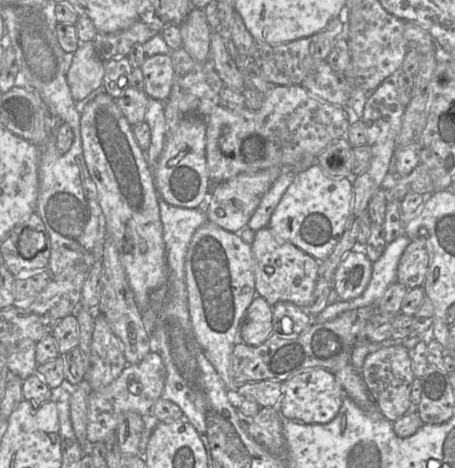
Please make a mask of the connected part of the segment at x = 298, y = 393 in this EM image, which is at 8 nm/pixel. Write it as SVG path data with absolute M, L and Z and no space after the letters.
M312 368L281 383L282 395L279 406L283 419L305 424L325 424L330 422L339 412L344 398L344 390L333 372L325 368Z

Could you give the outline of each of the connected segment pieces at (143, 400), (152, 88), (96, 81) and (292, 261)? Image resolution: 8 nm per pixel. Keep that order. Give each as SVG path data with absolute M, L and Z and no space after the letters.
M150 351L144 359L137 364L127 364L120 375L109 385L91 390L88 394L88 425L87 437L91 443L106 442L110 437L117 437L117 429L123 420L123 414L132 411L143 416L150 413L151 407L161 397L165 384L166 370L160 355Z
M157 54L145 58L140 66L144 77L144 92L149 98L165 102L173 84L174 69L170 55Z
M91 41L79 43L67 72L72 98L79 106L102 90L104 63Z
M268 226L255 231L250 246L255 259L256 295L263 297L271 306L278 301L289 301L306 308L319 278L320 261L292 243L280 240Z

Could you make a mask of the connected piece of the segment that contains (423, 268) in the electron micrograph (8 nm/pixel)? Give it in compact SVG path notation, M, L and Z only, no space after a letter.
M426 237L412 240L404 250L397 268L397 281L408 289L424 284L429 267Z

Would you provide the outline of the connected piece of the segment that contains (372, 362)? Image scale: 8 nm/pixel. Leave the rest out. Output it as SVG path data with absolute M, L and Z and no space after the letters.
M397 343L368 354L362 365L361 377L378 410L388 421L393 423L405 415L411 404L411 385L415 379L409 349Z

